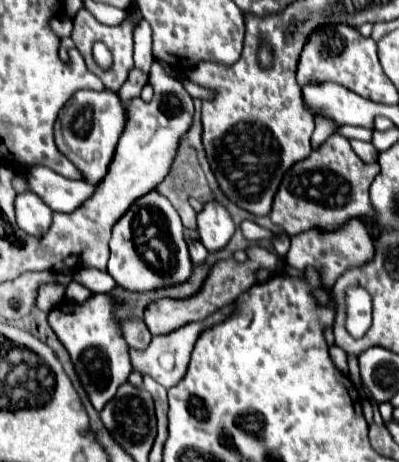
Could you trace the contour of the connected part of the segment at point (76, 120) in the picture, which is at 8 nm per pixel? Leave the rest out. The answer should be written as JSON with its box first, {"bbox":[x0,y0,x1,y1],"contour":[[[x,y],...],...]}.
{"bbox":[55,90,127,184],"contour":[[[79,90],[73,94],[75,102],[67,102],[55,124],[55,142],[57,148],[83,172],[87,182],[99,184],[113,160],[117,142],[127,124],[127,108],[121,104],[117,92],[113,90]]]}

